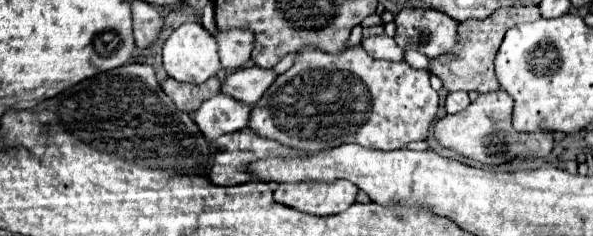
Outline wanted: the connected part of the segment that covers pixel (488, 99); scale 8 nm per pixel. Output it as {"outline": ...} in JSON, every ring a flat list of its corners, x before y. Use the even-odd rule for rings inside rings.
{"outline":[[506,91,478,95,478,99,474,99,464,111,442,117,434,125,434,135,444,147,480,161,482,165,498,165,514,157,546,157,554,147,554,133,550,133,548,129,518,133,512,127,512,97]]}

